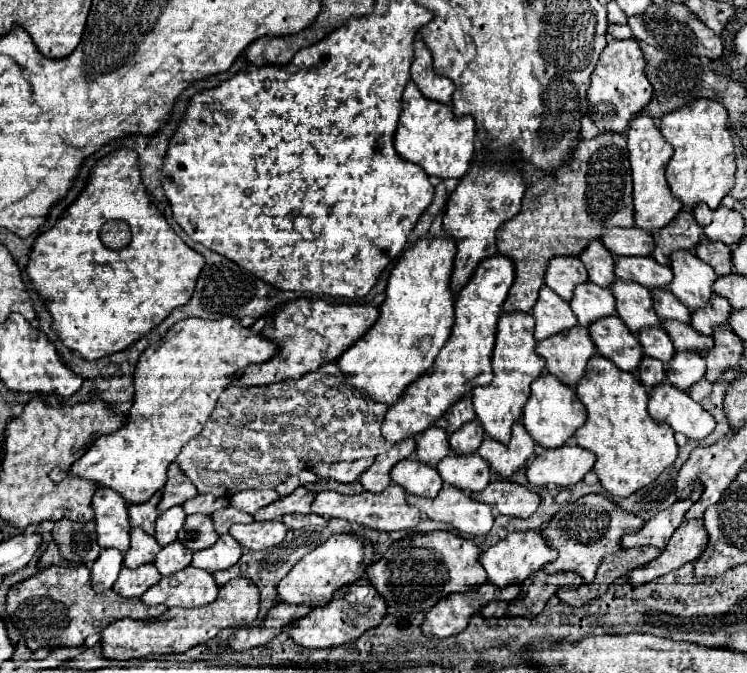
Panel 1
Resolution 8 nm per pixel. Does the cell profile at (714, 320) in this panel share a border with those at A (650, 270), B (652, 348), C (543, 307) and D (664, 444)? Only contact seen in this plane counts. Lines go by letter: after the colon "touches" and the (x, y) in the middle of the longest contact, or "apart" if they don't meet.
A: apart
B: apart
C: apart
D: apart

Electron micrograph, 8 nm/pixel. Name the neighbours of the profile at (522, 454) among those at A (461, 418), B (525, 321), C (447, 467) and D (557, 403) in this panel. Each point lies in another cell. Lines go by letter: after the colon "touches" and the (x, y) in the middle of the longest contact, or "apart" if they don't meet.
A: apart
B: touches (510, 435)
C: touches (485, 460)
D: touches (528, 432)

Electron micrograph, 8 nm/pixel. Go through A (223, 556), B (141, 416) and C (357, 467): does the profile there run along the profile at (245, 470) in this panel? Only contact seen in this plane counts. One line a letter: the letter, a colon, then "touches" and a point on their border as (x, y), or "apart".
A: apart
B: touches (204, 423)
C: touches (342, 460)

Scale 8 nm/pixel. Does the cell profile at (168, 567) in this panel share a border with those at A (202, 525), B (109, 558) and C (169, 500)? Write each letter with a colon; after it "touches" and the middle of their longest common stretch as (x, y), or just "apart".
A: touches (185, 546)
B: apart
C: apart

